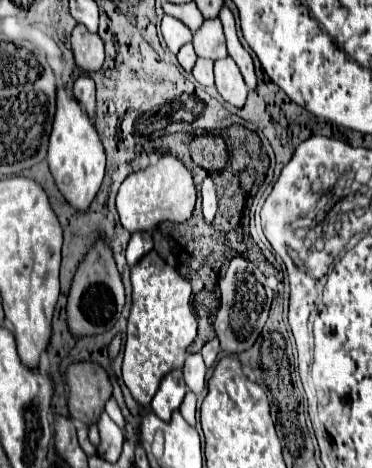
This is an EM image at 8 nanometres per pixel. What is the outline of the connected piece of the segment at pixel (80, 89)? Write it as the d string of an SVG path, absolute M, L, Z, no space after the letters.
M82 75L82 77L76 79L76 83L74 83L74 95L76 95L76 99L80 101L80 105L88 111L90 117L92 117L92 113L94 113L94 105L96 105L96 97L94 97L94 93L96 93L94 81L92 81L88 75Z

